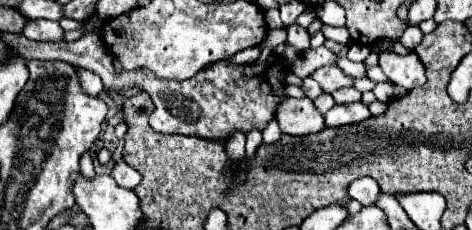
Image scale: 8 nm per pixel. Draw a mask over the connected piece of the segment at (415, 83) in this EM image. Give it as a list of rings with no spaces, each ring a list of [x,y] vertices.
[[[380,53],[380,61],[378,65],[382,67],[384,75],[396,83],[402,85],[404,89],[414,89],[414,87],[422,87],[426,83],[426,75],[424,75],[424,65],[420,63],[416,53],[408,53],[408,55],[396,55],[396,53]]]

